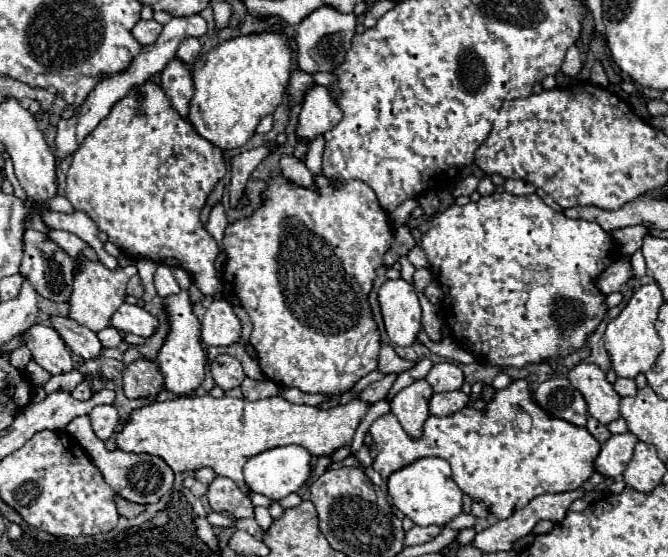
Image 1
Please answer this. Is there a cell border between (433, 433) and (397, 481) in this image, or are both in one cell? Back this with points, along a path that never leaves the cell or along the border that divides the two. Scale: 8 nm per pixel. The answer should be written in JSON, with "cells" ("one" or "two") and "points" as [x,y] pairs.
{"cells":"two","points":[[385,481],[392,472],[396,472],[396,470],[400,470],[400,468],[404,468],[404,466],[420,458],[437,456],[447,461]]}

